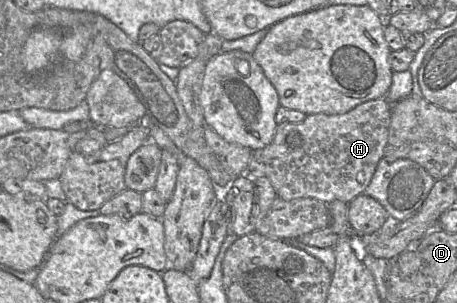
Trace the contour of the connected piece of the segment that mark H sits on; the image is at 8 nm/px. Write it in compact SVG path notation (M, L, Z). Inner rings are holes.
M377 98L357 105L343 114L310 114L300 123L277 125L272 141L253 151L244 174L262 175L269 179L277 197L289 201L314 198L328 204L334 200L349 203L369 185L388 141L391 106L386 98Z

